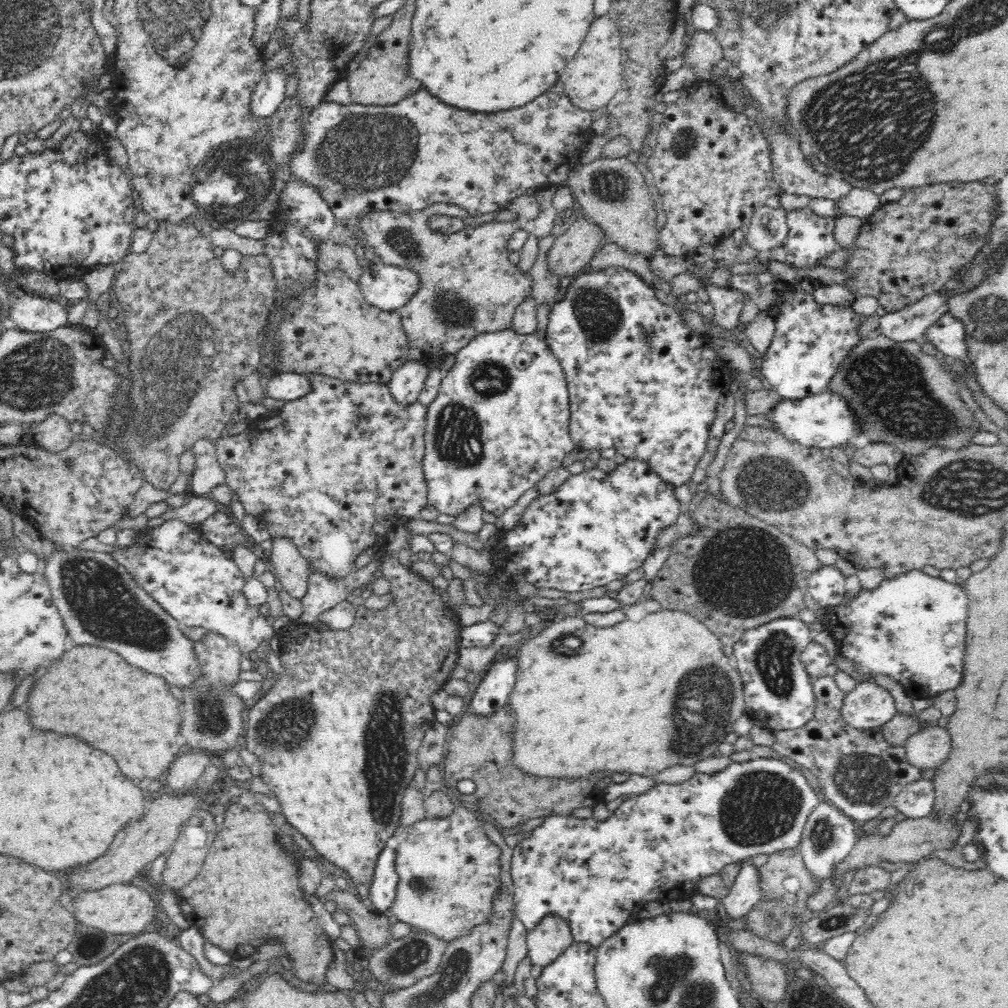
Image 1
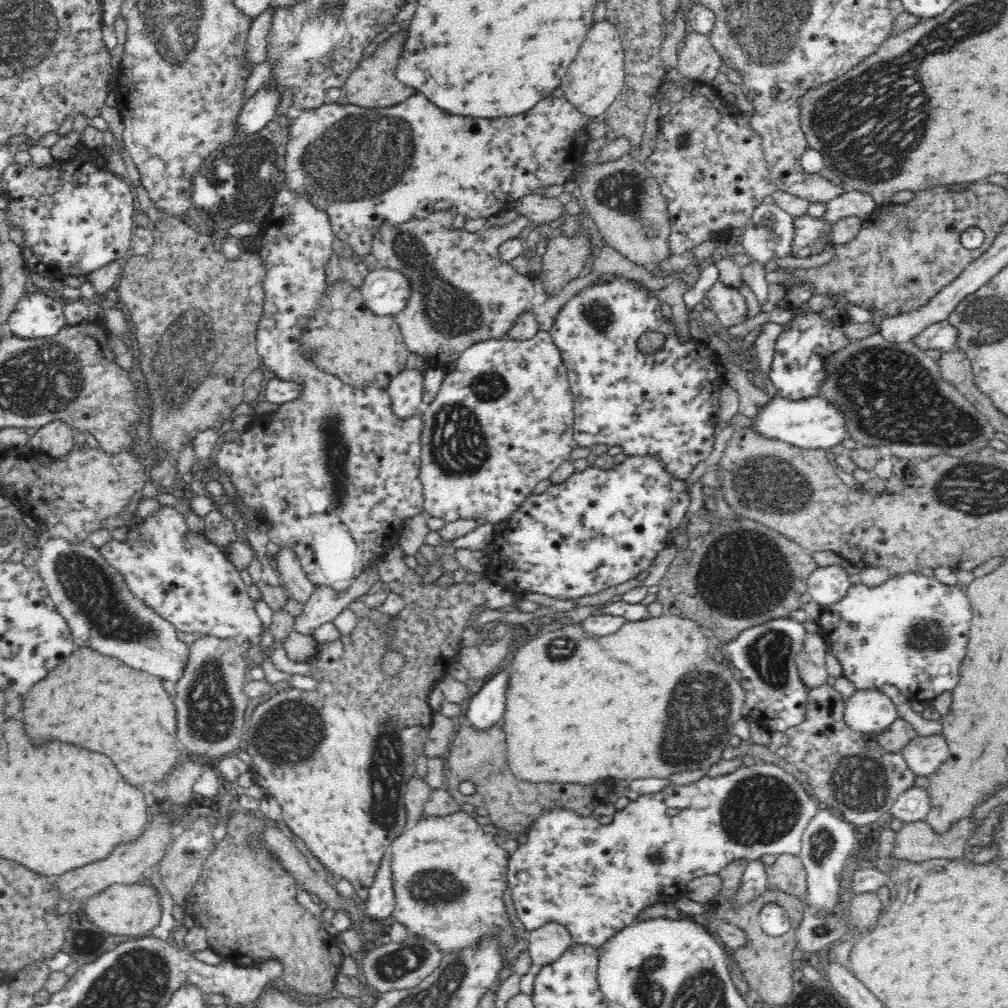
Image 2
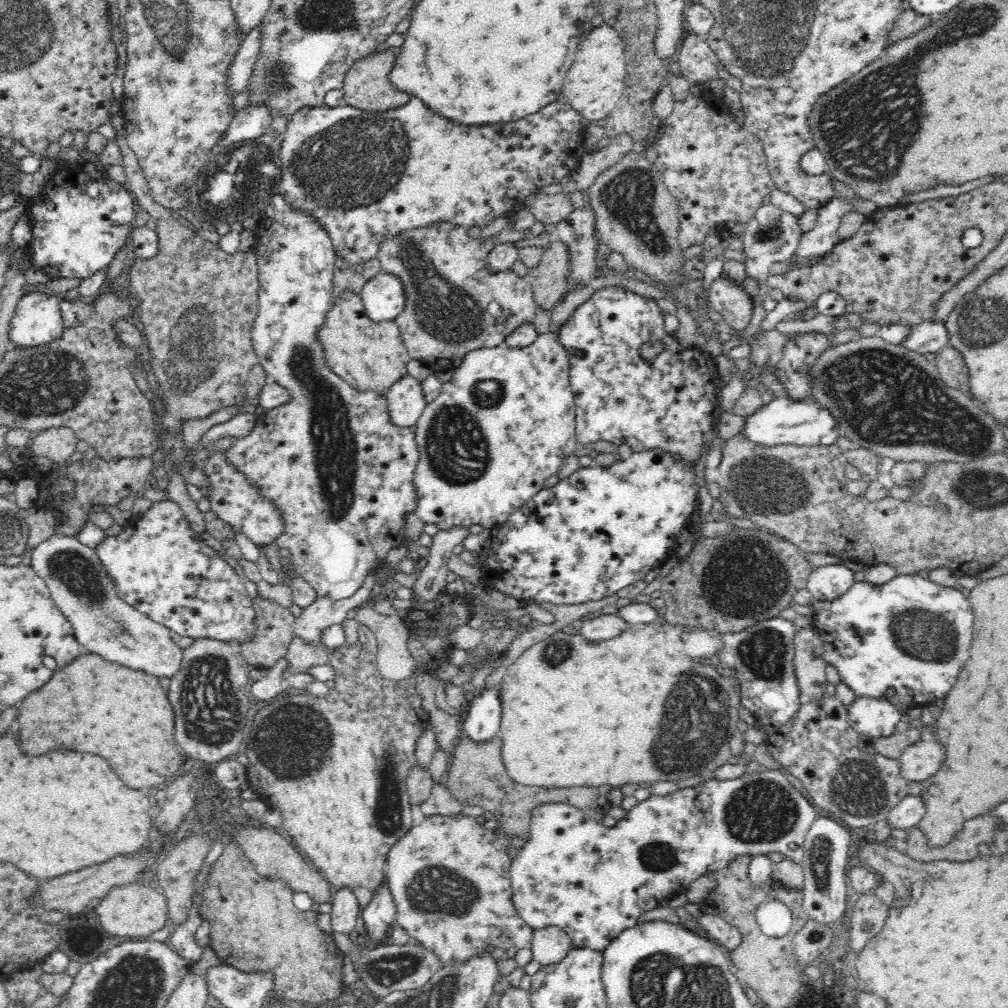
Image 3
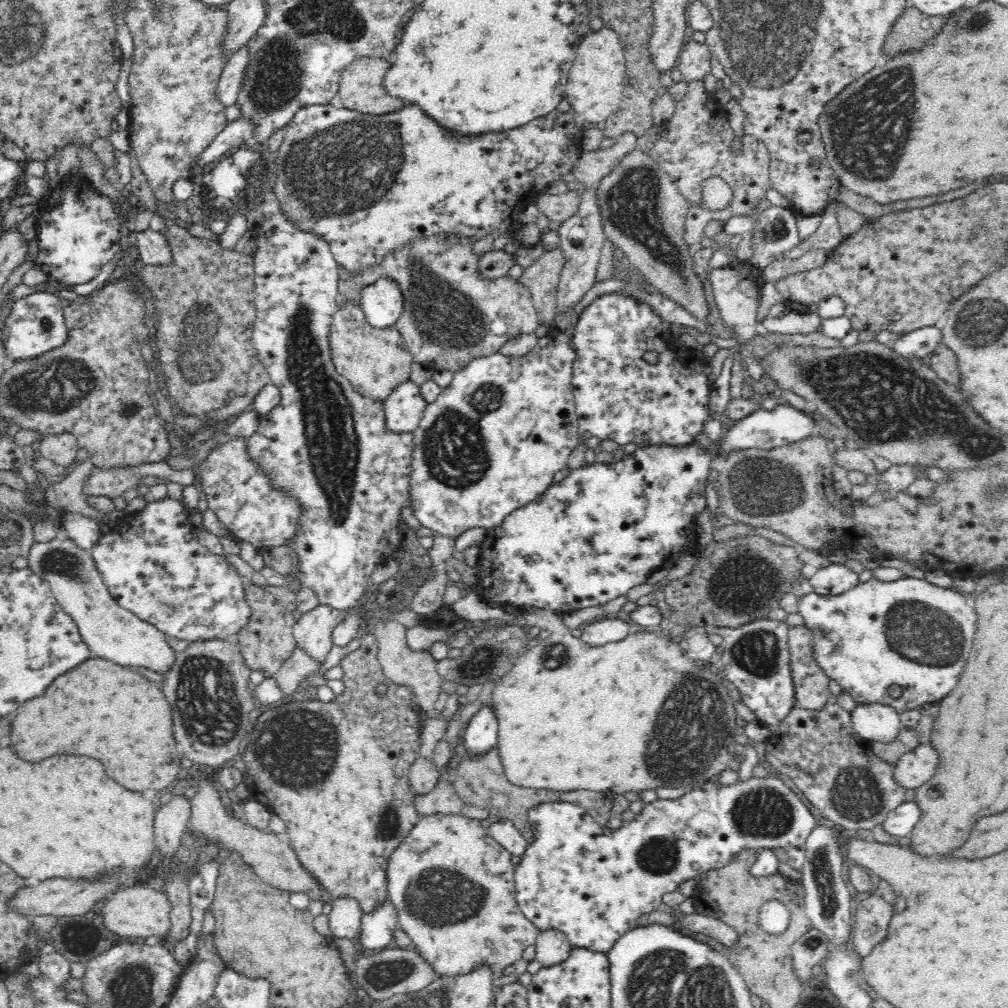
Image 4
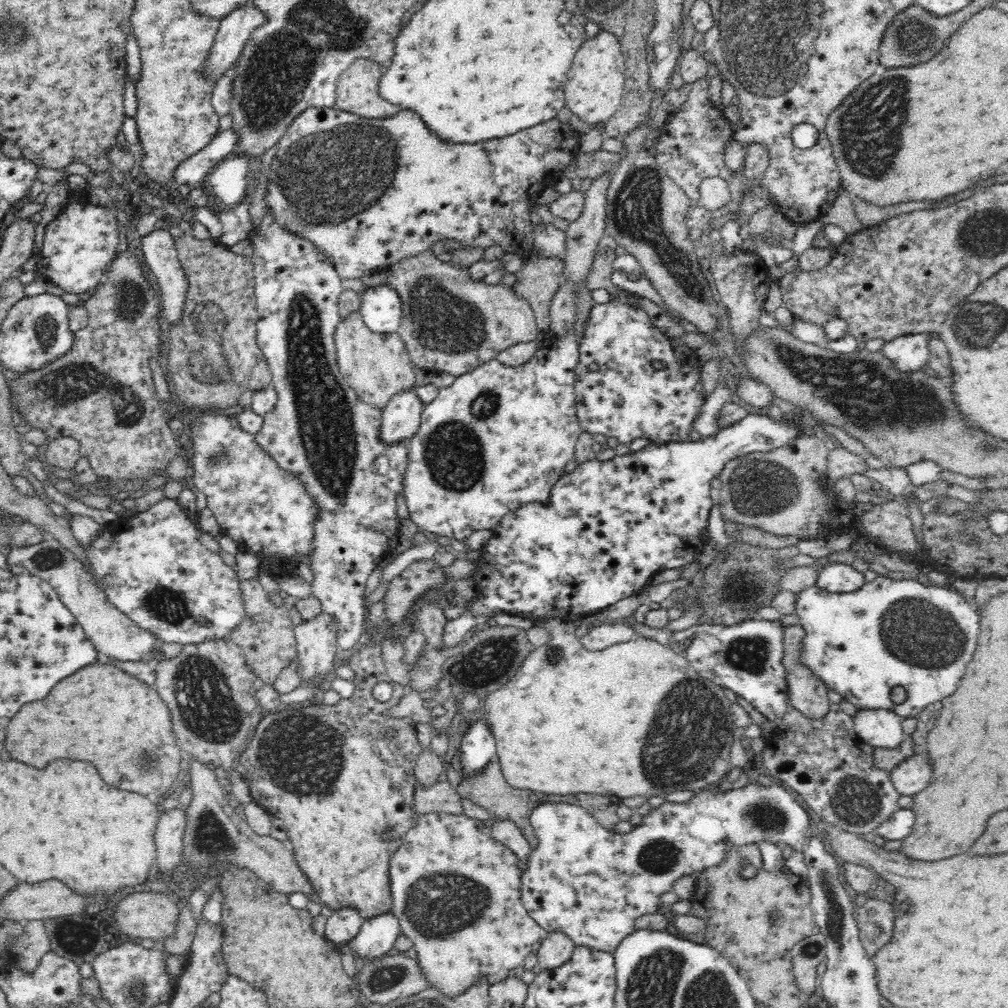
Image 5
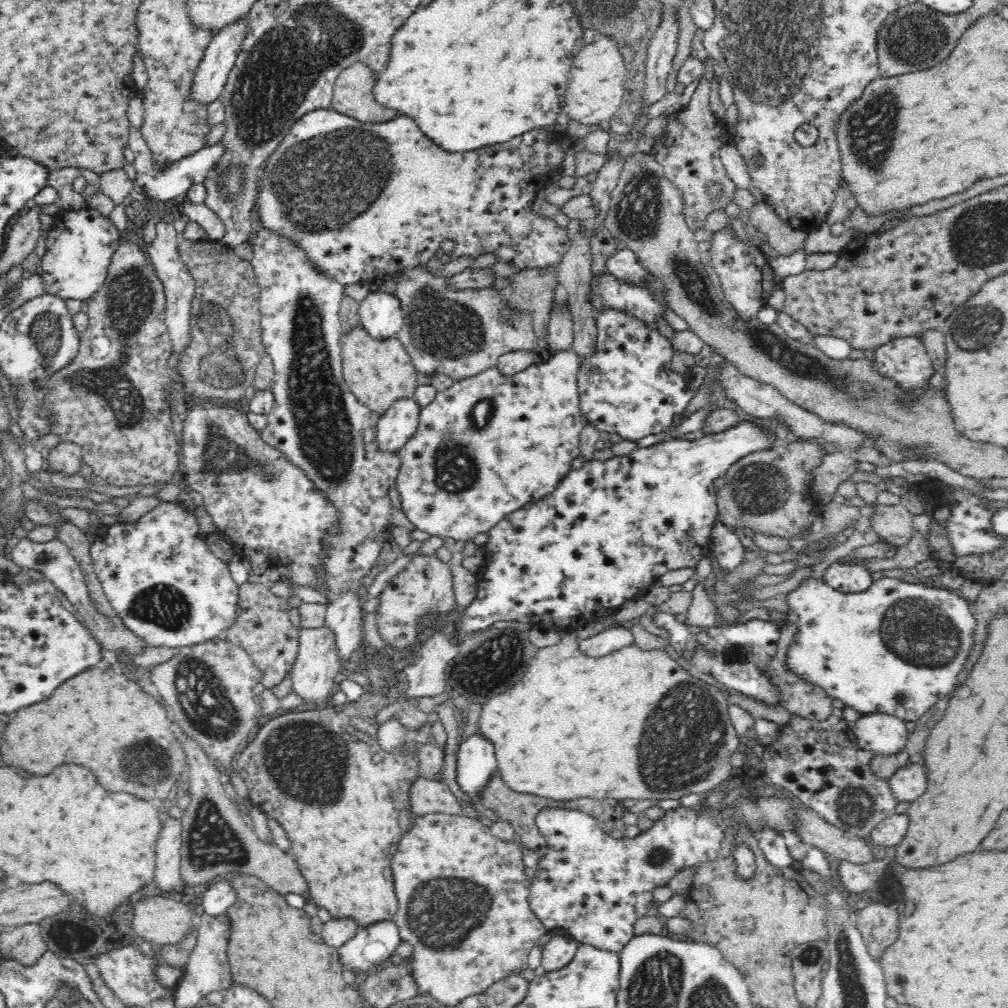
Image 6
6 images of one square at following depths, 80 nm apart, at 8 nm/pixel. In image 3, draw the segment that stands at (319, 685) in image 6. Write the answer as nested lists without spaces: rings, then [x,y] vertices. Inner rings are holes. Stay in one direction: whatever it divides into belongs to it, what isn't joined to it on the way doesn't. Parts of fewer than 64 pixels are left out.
[[[366,581],[353,595],[341,599],[332,599],[330,595],[317,596],[303,608],[300,616],[295,618],[295,634],[304,640],[321,643],[320,633],[326,632],[332,626],[338,626],[357,606],[369,604],[372,584],[374,582]]]

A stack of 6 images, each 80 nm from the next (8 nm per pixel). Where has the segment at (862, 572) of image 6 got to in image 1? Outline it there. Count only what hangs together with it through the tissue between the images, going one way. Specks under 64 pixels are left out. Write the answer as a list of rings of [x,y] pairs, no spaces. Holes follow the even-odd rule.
[[[824,566],[807,578],[807,592],[818,606],[834,608],[845,601],[845,576],[835,566]]]

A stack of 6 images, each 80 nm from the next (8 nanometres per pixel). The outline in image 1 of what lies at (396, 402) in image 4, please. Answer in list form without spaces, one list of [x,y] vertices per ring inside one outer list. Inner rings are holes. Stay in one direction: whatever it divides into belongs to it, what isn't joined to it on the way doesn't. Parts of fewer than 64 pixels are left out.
[[[404,361],[390,377],[388,382],[394,399],[403,405],[412,404],[424,389],[424,380],[428,378],[429,367],[425,361]]]

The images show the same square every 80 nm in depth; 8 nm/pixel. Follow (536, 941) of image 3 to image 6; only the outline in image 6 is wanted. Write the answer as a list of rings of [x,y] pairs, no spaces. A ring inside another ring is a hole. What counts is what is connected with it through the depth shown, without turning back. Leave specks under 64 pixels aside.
[[[554,933],[542,948],[541,965],[546,971],[555,971],[567,965],[575,955],[579,944],[568,935]]]

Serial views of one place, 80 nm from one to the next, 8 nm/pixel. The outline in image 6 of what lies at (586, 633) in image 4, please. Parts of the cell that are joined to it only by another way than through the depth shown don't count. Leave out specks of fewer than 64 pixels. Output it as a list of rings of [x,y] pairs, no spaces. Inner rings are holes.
[[[619,624],[615,627],[606,627],[598,631],[590,638],[579,638],[577,640],[580,649],[590,656],[604,656],[614,649],[634,642],[634,636],[630,631],[629,624]]]

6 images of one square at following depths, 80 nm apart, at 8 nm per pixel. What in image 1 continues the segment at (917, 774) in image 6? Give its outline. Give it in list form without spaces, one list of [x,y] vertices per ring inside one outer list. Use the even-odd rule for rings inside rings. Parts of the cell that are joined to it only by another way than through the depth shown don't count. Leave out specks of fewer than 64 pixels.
[[[924,726],[912,734],[905,743],[907,758],[911,764],[927,769],[937,769],[948,759],[952,750],[951,733],[942,726]]]

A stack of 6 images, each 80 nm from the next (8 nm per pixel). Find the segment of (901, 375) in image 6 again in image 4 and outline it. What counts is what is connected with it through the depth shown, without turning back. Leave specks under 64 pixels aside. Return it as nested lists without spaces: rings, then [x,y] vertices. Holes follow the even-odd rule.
[[[934,325],[904,333],[891,346],[902,355],[922,359],[943,343],[942,329]]]

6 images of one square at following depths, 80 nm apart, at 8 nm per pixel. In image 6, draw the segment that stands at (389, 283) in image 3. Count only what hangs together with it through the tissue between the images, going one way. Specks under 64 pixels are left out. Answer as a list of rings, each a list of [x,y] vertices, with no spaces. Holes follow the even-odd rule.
[[[382,290],[363,294],[358,314],[363,328],[372,337],[380,339],[396,337],[404,325],[404,314],[399,298]]]

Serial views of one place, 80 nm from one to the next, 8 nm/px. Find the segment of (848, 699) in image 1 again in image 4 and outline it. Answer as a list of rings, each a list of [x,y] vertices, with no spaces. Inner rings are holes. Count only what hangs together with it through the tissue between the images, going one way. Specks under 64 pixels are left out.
[[[856,703],[849,713],[855,732],[870,742],[894,742],[900,734],[900,713],[890,705]]]

